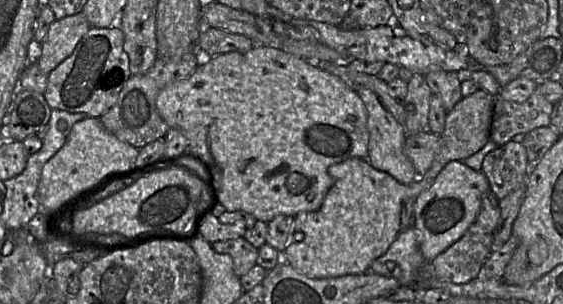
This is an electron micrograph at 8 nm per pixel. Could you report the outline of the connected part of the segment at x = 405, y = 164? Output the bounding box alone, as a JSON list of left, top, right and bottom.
[357,89,419,185]

